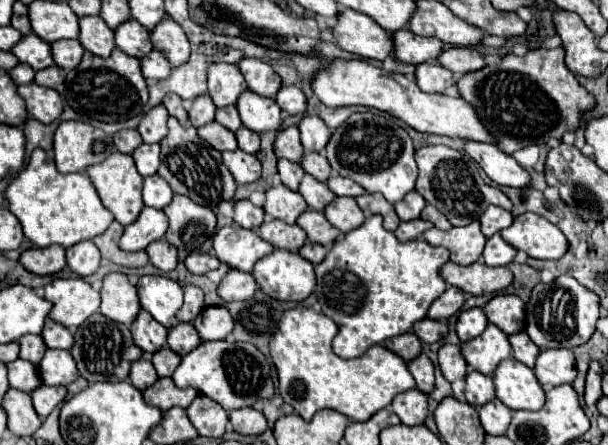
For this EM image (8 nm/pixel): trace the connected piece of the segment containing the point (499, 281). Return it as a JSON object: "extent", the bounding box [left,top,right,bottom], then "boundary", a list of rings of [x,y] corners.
{"extent":[441,262,513,296],"boundary":[[[447,262],[441,268],[441,276],[447,284],[457,286],[459,290],[473,296],[505,290],[513,280],[509,268],[489,268],[483,262],[475,262],[471,266],[459,266],[455,262]]]}

